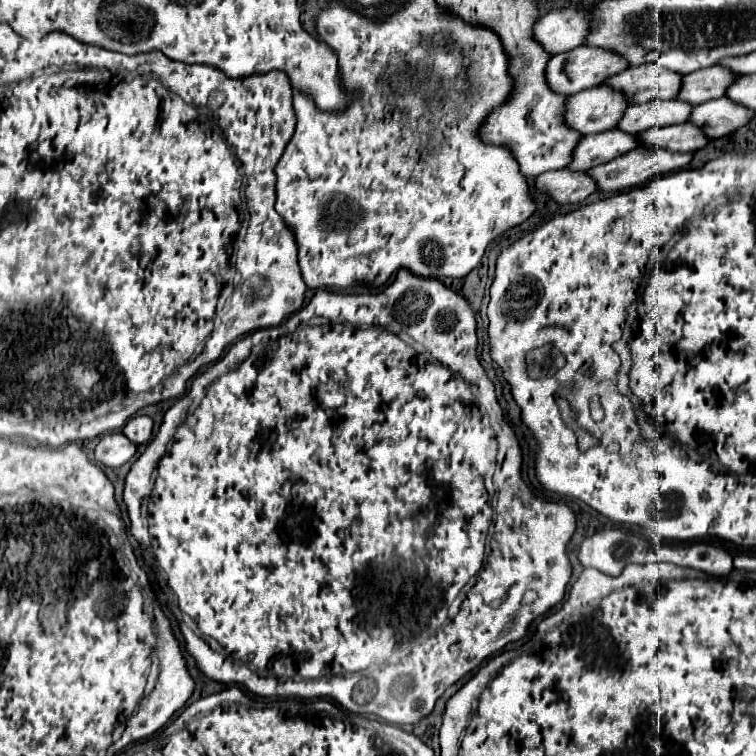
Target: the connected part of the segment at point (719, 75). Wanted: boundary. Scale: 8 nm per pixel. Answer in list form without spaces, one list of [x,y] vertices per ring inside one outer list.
[[[711,66],[693,74],[685,74],[677,100],[685,100],[697,106],[701,102],[721,98],[725,96],[725,90],[733,78],[737,78],[737,74],[733,74],[733,70],[725,70],[725,66]]]

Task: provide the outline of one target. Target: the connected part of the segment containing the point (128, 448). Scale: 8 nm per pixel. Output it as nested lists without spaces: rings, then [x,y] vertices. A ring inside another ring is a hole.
[[[113,432],[101,438],[95,448],[95,460],[109,468],[119,468],[129,462],[137,452],[137,444],[131,442],[123,432]]]

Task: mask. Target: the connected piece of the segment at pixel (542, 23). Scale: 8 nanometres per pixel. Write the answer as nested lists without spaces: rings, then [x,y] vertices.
[[[555,8],[535,24],[535,40],[551,54],[573,50],[591,32],[591,8]]]

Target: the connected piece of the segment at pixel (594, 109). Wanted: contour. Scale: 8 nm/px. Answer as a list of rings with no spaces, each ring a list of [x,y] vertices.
[[[601,84],[569,96],[565,120],[571,128],[585,136],[599,134],[617,128],[617,122],[629,106],[631,102],[625,94],[609,84]]]

